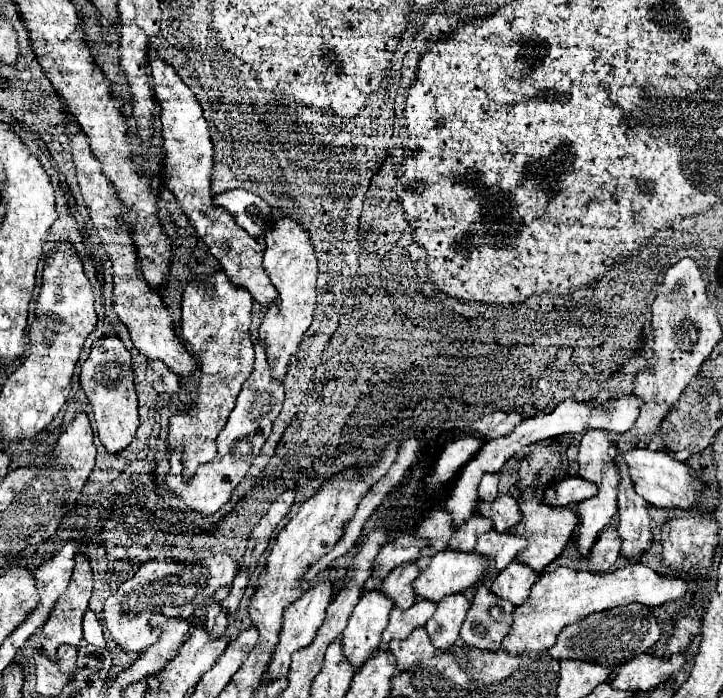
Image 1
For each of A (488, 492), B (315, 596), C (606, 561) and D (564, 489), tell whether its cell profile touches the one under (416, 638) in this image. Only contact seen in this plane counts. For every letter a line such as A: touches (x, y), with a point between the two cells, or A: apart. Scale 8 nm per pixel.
A: apart
B: apart
C: apart
D: apart

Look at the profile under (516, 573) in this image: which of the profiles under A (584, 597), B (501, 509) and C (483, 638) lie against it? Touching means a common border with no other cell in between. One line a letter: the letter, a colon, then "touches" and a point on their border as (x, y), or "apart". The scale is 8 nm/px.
A: touches (529, 592)
B: apart
C: touches (500, 596)

